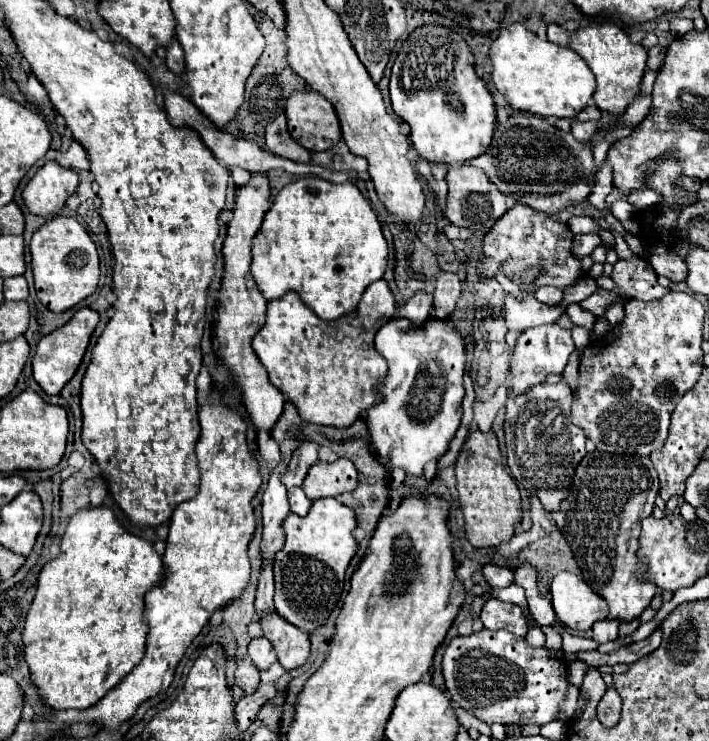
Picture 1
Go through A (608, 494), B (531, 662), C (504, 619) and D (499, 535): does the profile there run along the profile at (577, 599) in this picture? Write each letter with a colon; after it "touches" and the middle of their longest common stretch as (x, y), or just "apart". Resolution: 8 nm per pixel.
A: touches (597, 594)
B: apart
C: apart
D: apart

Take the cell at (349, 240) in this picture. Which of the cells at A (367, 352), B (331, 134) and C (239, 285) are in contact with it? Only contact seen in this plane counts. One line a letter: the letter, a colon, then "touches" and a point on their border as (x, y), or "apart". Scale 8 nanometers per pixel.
A: touches (309, 307)
B: apart
C: touches (251, 255)

